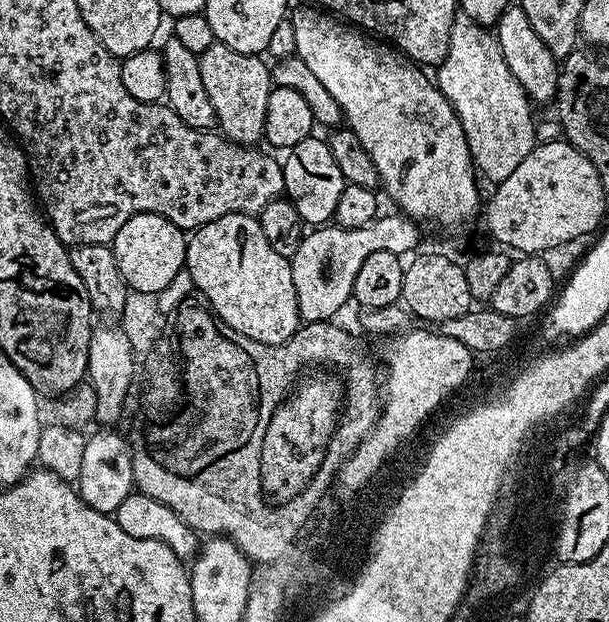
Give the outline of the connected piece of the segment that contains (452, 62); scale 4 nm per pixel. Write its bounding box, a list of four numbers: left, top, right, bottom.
[437,16,537,183]

